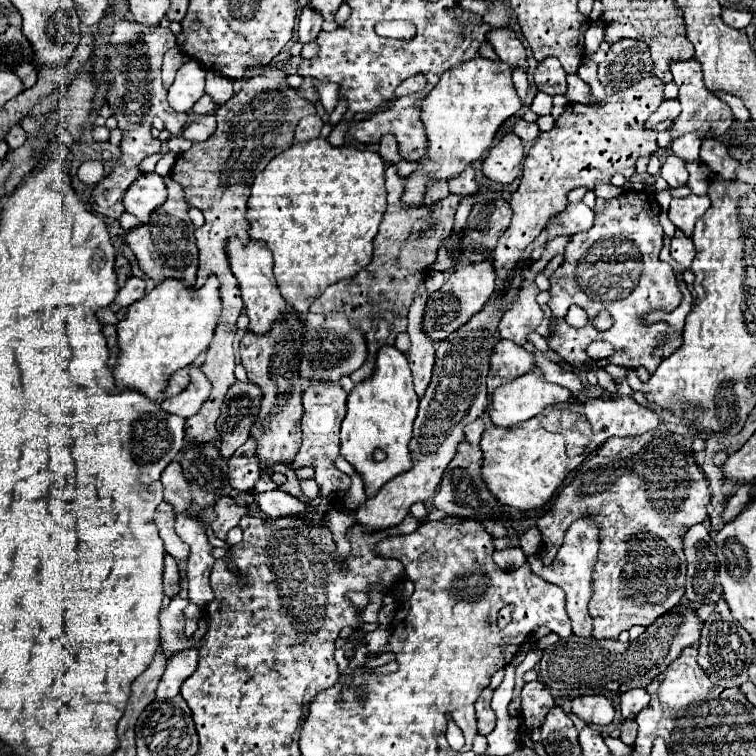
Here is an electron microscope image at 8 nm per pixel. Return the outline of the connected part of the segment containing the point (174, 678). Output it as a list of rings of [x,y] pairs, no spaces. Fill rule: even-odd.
[[[187,649],[169,659],[167,669],[157,687],[157,699],[171,699],[179,693],[181,683],[197,669],[197,657],[199,653],[195,649]]]

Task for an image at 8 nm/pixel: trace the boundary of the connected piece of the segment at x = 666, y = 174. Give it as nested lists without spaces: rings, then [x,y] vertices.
[[[667,157],[665,165],[661,167],[661,177],[671,185],[671,187],[683,187],[687,185],[687,169],[685,169],[685,161],[681,161],[679,157]]]

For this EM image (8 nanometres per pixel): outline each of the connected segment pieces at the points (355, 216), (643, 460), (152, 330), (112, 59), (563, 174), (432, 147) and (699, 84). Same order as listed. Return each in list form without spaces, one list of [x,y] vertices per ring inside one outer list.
[[[313,139],[313,141],[307,141],[307,143],[297,143],[293,147],[289,147],[287,151],[283,151],[281,155],[277,155],[265,169],[259,177],[255,177],[255,183],[253,183],[253,191],[251,191],[251,197],[247,201],[247,213],[245,217],[249,219],[249,237],[251,239],[257,239],[257,241],[263,241],[269,251],[273,253],[275,257],[275,277],[277,277],[277,287],[283,295],[283,299],[295,309],[305,315],[306,322],[311,327],[318,327],[325,322],[324,315],[313,314],[309,312],[309,307],[313,299],[317,299],[329,285],[345,279],[345,277],[353,277],[357,275],[357,271],[361,271],[365,265],[371,263],[371,255],[373,255],[373,239],[377,235],[377,227],[381,223],[381,217],[387,209],[387,201],[385,201],[385,177],[383,177],[383,171],[385,171],[385,165],[381,161],[381,157],[375,153],[375,151],[369,151],[369,149],[363,149],[363,151],[357,151],[355,147],[331,147],[327,143],[327,139]]]
[[[657,429],[635,437],[613,437],[571,473],[571,479],[555,495],[547,513],[537,519],[537,527],[543,535],[543,547],[537,557],[545,561],[545,565],[553,563],[565,531],[575,519],[593,517],[599,525],[601,545],[593,565],[593,595],[589,599],[595,639],[617,639],[621,631],[627,631],[633,625],[649,627],[657,617],[669,613],[685,595],[687,561],[683,555],[683,535],[695,523],[705,523],[709,519],[707,505],[711,493],[707,487],[707,479],[693,459],[691,445],[681,441],[679,435],[667,429]]]
[[[209,277],[207,283],[195,291],[187,289],[179,279],[167,279],[141,301],[133,303],[127,315],[117,323],[119,359],[113,367],[117,391],[131,389],[143,393],[147,399],[161,403],[171,375],[195,361],[213,339],[217,317],[221,311],[219,281]]]
[[[117,19],[113,33],[109,35],[109,89],[107,89],[107,103],[113,111],[113,117],[119,121],[119,129],[123,139],[119,143],[121,155],[115,161],[109,175],[105,175],[93,189],[89,205],[95,213],[101,213],[111,219],[119,219],[125,211],[123,197],[129,185],[141,175],[139,163],[161,151],[161,143],[151,135],[151,121],[153,117],[161,117],[165,127],[173,133],[179,133],[187,123],[187,113],[177,113],[167,103],[167,91],[161,85],[161,59],[163,53],[175,47],[175,35],[169,29],[161,27],[145,27],[141,23],[131,23],[127,19]]]
[[[623,39],[611,45],[607,61],[599,65],[599,77],[603,77],[603,85],[609,93],[607,99],[601,105],[567,105],[555,127],[537,137],[525,157],[521,185],[511,197],[513,223],[505,235],[501,235],[491,257],[499,277],[499,291],[511,287],[513,273],[521,267],[521,261],[527,259],[525,249],[545,229],[549,217],[567,207],[567,193],[571,189],[593,189],[597,181],[609,183],[615,173],[631,177],[641,155],[657,153],[657,131],[645,129],[645,121],[663,103],[665,83],[653,77],[651,69],[649,47],[643,41]]]
[[[485,57],[471,59],[461,67],[447,71],[441,81],[419,101],[421,121],[427,135],[427,149],[419,159],[417,169],[405,179],[405,191],[401,195],[403,207],[421,207],[427,193],[427,179],[447,181],[467,165],[477,161],[495,139],[499,127],[521,109],[521,101],[515,93],[511,71],[503,61],[489,61]]]
[[[689,59],[689,61],[677,61],[671,65],[671,73],[673,73],[673,81],[677,83],[679,87],[679,103],[683,107],[681,115],[673,121],[671,125],[671,139],[677,139],[685,133],[691,133],[691,131],[697,131],[699,139],[705,139],[705,137],[719,137],[723,135],[731,123],[733,123],[733,113],[731,113],[731,107],[727,103],[723,103],[719,97],[715,97],[713,93],[705,91],[705,85],[703,85],[703,73],[701,73],[701,65],[695,61],[695,59]]]

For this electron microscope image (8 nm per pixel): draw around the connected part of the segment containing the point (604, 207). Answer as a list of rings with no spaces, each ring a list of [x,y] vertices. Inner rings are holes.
[[[623,191],[619,197],[603,201],[597,199],[595,223],[589,231],[575,233],[565,247],[565,261],[561,267],[549,277],[551,299],[549,307],[553,311],[555,327],[547,337],[549,347],[571,367],[605,367],[609,363],[637,369],[643,365],[651,375],[659,367],[663,359],[673,355],[683,343],[681,333],[677,333],[669,323],[657,325],[641,325],[639,317],[643,313],[663,309],[667,313],[675,311],[681,303],[681,291],[675,281],[675,271],[671,265],[659,259],[659,251],[663,247],[663,229],[659,225],[661,207],[653,193],[647,191]],[[569,305],[579,305],[587,311],[589,321],[603,309],[607,309],[615,321],[609,331],[599,333],[593,323],[577,329],[567,325],[565,315]],[[667,333],[671,337],[669,343],[655,349],[657,335]],[[593,341],[609,341],[617,349],[609,359],[593,361],[587,355],[587,345]]]

